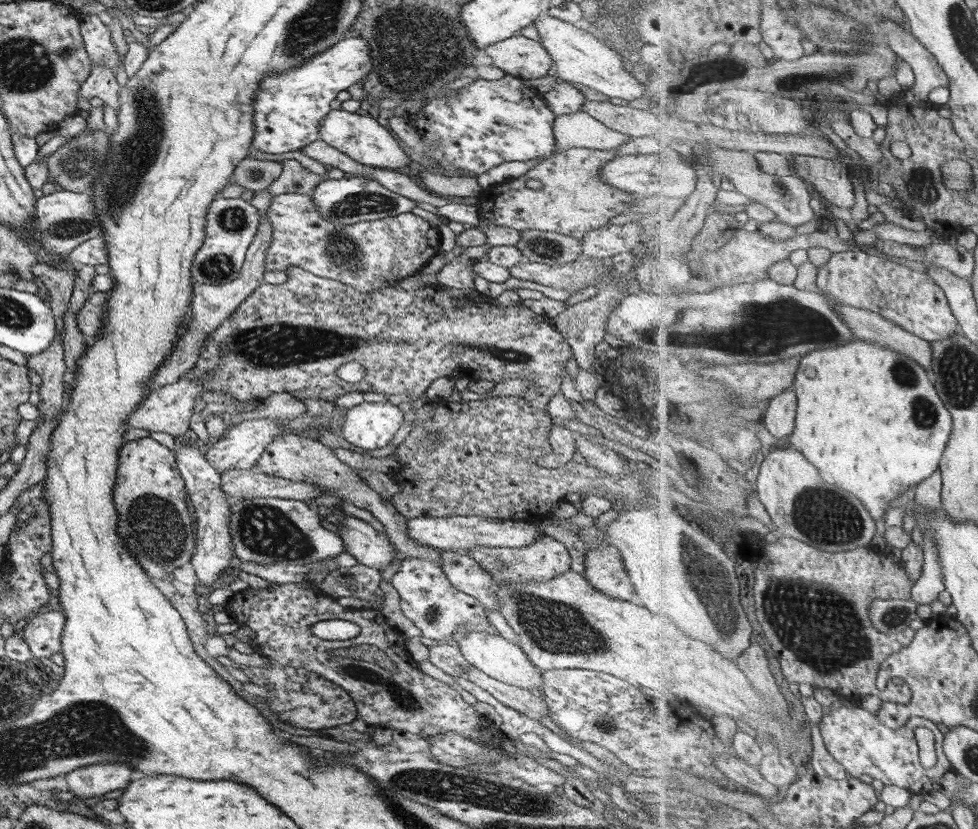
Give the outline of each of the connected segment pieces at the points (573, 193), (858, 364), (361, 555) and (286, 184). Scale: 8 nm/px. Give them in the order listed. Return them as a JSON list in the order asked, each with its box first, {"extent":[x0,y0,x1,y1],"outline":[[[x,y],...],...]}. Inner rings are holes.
[{"extent":[476,148,635,240],"outline":[[[568,148],[546,156],[523,175],[482,189],[476,197],[478,218],[487,226],[507,226],[528,233],[537,230],[538,235],[557,232],[581,240],[587,232],[607,225],[610,218],[623,213],[625,205],[634,203],[635,194],[607,186],[598,179],[600,168],[615,156],[613,150],[591,148]],[[529,178],[539,180],[541,189],[526,188]]]},{"extent":[790,340,953,528],"outline":[[[855,340],[844,347],[830,348],[825,350],[816,350],[800,357],[800,368],[797,372],[794,388],[798,394],[798,409],[796,416],[796,425],[794,433],[790,438],[791,448],[800,450],[817,468],[821,471],[826,483],[839,486],[839,488],[849,491],[850,494],[858,496],[869,514],[877,522],[877,526],[882,528],[883,514],[889,510],[887,504],[901,494],[905,494],[913,484],[918,484],[928,479],[937,469],[948,446],[950,436],[953,430],[952,412],[945,406],[944,400],[941,400],[940,393],[932,379],[932,374],[928,373],[921,364],[917,364],[910,356],[902,355],[889,347],[884,347],[879,343],[870,343],[863,340]]]},{"extent":[335,516,393,572],"outline":[[[346,516],[335,528],[344,551],[357,563],[381,572],[393,560],[393,547],[387,536],[353,516]]]},{"extent":[267,159,343,196],"outline":[[[294,159],[280,161],[281,174],[267,187],[272,196],[285,193],[311,194],[312,190],[322,180],[337,180],[343,176],[343,171],[331,169],[325,175],[317,175],[299,165]]]}]

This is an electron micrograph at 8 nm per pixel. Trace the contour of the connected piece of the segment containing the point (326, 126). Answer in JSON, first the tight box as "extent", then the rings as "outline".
{"extent":[318,109,411,170],"outline":[[[329,109],[329,112],[321,118],[318,124],[318,138],[335,150],[346,154],[351,160],[369,167],[396,170],[411,161],[397,145],[393,136],[375,119],[342,109]]]}

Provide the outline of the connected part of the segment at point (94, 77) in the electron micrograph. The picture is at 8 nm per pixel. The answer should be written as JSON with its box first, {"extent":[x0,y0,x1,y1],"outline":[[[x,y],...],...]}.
{"extent":[76,62,120,119],"outline":[[[90,62],[90,71],[87,78],[81,83],[78,92],[76,107],[77,114],[84,119],[88,116],[89,98],[100,98],[104,104],[115,111],[118,107],[118,92],[120,86],[115,81],[114,74],[105,65],[93,65]]]}

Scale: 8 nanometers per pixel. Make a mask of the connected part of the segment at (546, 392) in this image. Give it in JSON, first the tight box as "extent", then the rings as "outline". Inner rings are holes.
{"extent":[181,266,571,418],"outline":[[[291,266],[285,270],[286,280],[281,284],[271,285],[262,282],[259,287],[249,294],[249,297],[237,307],[231,315],[229,315],[213,332],[210,332],[202,347],[200,348],[197,363],[183,374],[181,377],[188,379],[197,379],[202,382],[204,391],[213,392],[214,390],[225,390],[232,395],[237,401],[247,401],[249,399],[262,400],[273,393],[286,391],[287,395],[304,398],[318,398],[325,402],[333,402],[338,396],[347,395],[348,392],[382,392],[388,394],[407,394],[410,400],[424,398],[427,386],[439,377],[463,377],[471,378],[473,381],[486,380],[492,383],[503,382],[503,380],[513,380],[513,378],[521,378],[530,383],[528,389],[521,398],[536,409],[542,410],[549,418],[546,411],[547,402],[552,399],[554,393],[559,392],[559,384],[563,380],[561,376],[561,365],[567,363],[567,358],[571,356],[570,346],[567,341],[554,329],[549,320],[544,316],[533,313],[530,309],[525,309],[519,303],[513,306],[505,306],[502,308],[497,304],[492,304],[492,300],[488,300],[483,296],[477,295],[475,292],[463,292],[458,289],[449,289],[445,286],[430,286],[417,290],[409,290],[405,292],[398,287],[378,288],[378,292],[374,291],[370,294],[359,293],[352,287],[347,286],[339,281],[321,279],[314,276],[301,268]],[[458,296],[464,296],[464,301],[457,300]],[[348,362],[356,362],[365,369],[365,376],[356,384],[348,384],[337,377],[335,371],[343,364]]]}

